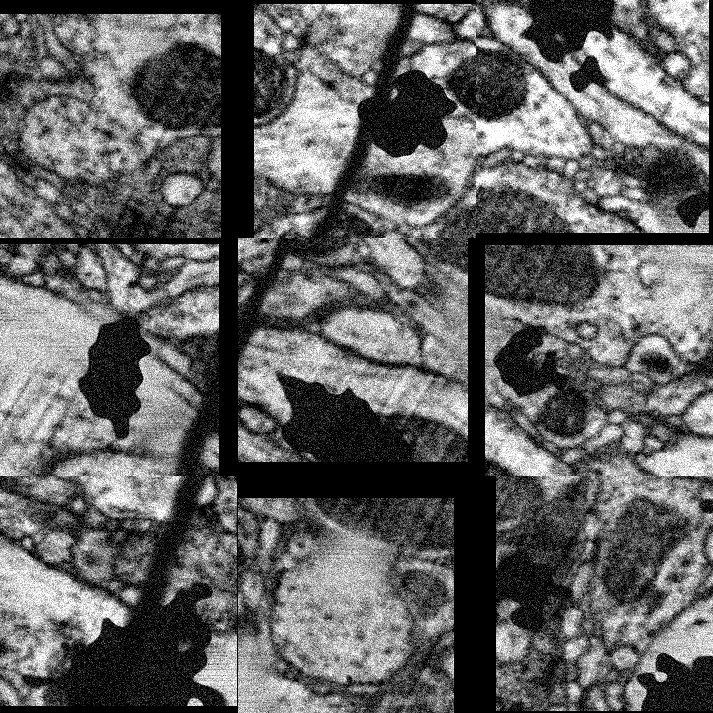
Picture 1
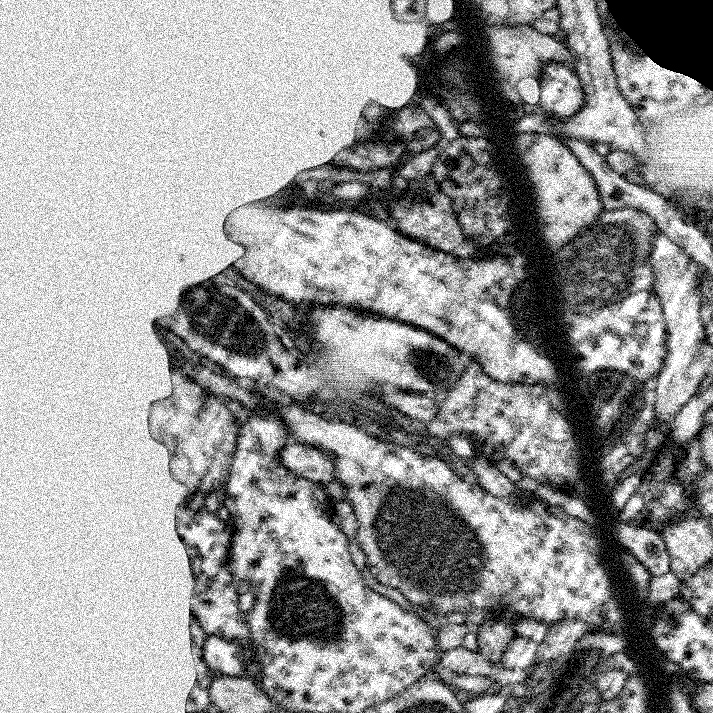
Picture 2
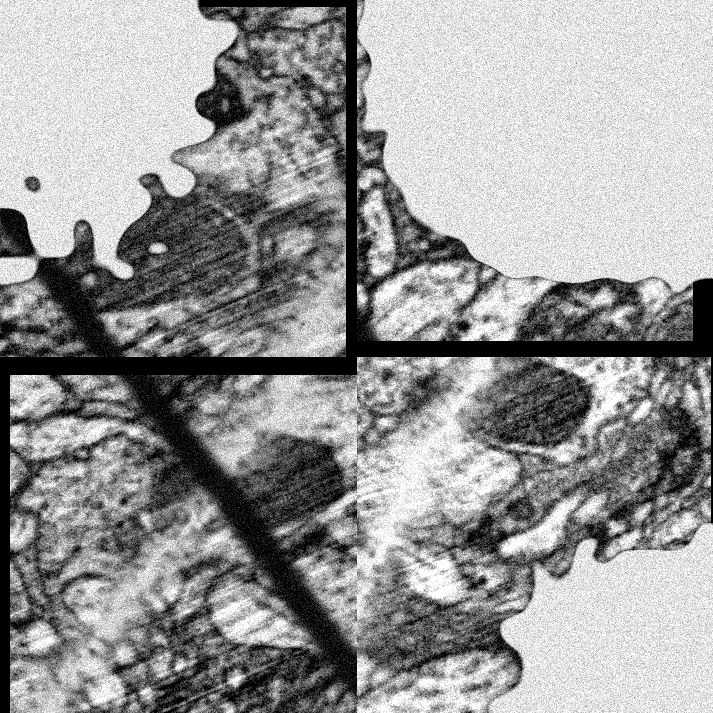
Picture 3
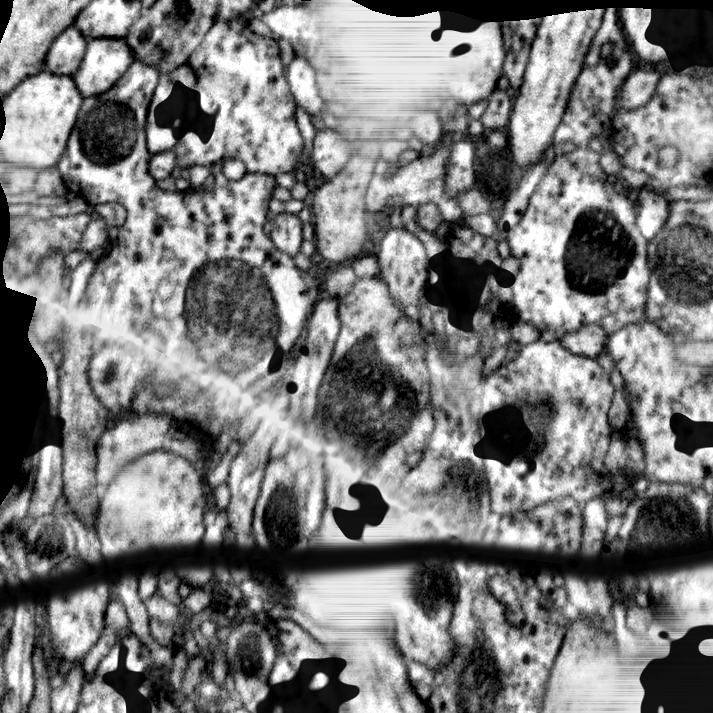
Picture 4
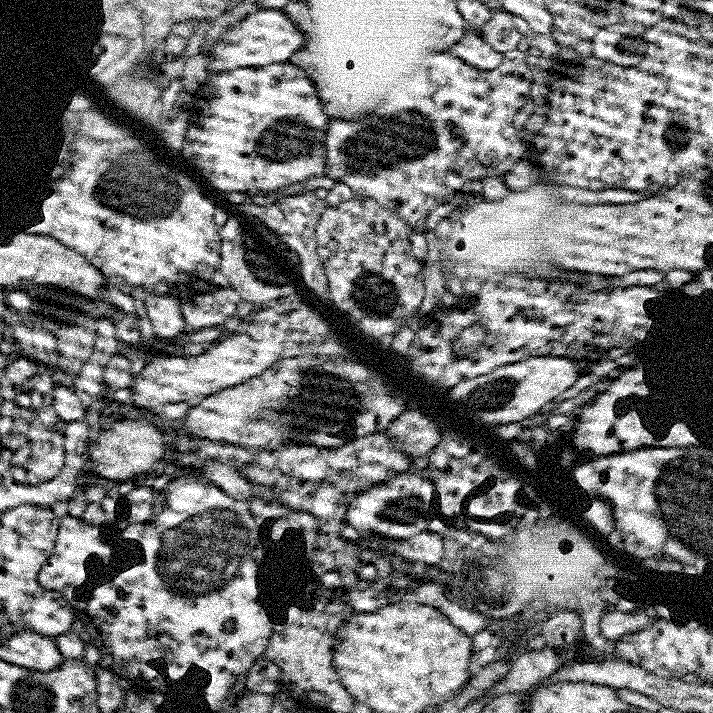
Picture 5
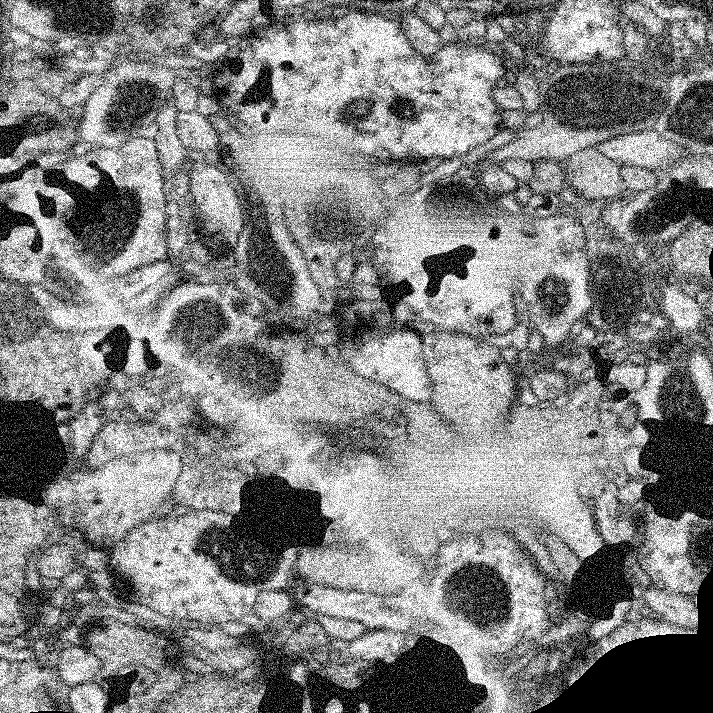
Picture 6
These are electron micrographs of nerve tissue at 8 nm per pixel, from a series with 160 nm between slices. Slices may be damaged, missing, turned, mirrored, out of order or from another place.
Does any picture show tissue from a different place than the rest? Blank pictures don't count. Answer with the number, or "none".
6

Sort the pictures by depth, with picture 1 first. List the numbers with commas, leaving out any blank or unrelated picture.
1, 3, 2, 4, 5

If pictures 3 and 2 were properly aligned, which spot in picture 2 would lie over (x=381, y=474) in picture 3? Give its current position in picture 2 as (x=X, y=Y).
(x=196, y=490)

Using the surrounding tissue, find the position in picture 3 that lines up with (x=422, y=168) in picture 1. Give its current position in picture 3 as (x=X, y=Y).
(x=252, y=172)

